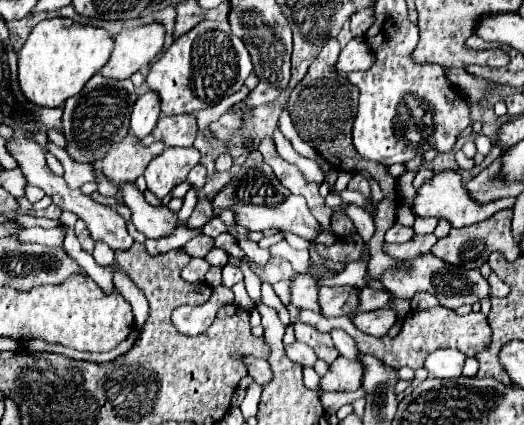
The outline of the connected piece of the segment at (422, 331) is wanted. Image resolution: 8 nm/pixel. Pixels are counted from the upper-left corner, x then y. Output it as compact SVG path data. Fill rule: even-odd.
M437 306L437 308L429 308L429 310L417 310L417 312L409 312L405 322L403 322L403 328L401 332L395 336L395 338L373 338L373 336L367 336L363 332L359 332L353 324L351 318L343 316L343 318L325 318L325 316L319 316L317 312L311 312L311 310L301 310L301 320L311 324L313 328L317 328L319 332L331 332L333 328L341 328L345 330L357 344L357 348L365 354L373 354L375 358L379 358L383 364L391 366L391 368L403 368L403 366L409 366L413 370L421 368L425 358L439 350L439 348L457 348L461 350L465 356L475 356L477 352L481 352L489 342L491 342L491 328L485 320L485 316L481 312L473 312L473 314L467 314L467 316L457 316L453 310L449 308L443 308L443 306Z

